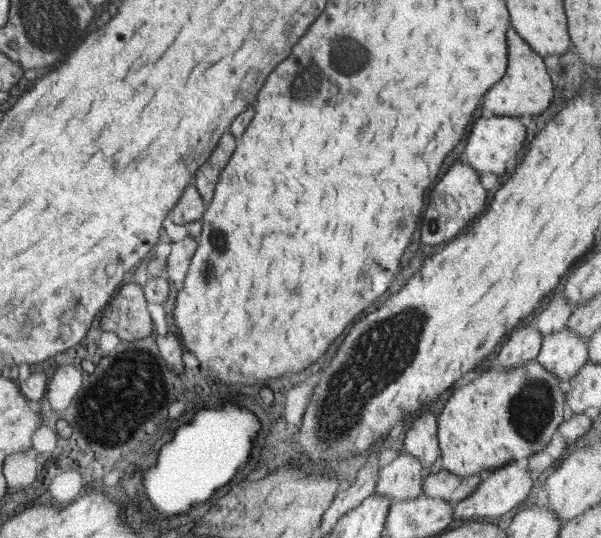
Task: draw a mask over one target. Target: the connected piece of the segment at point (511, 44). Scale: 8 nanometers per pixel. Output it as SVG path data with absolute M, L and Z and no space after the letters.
M509 27L507 29L508 65L505 76L485 93L483 107L489 109L494 116L517 118L517 115L540 115L543 113L551 99L553 99L553 83L551 75L547 75L543 58Z

